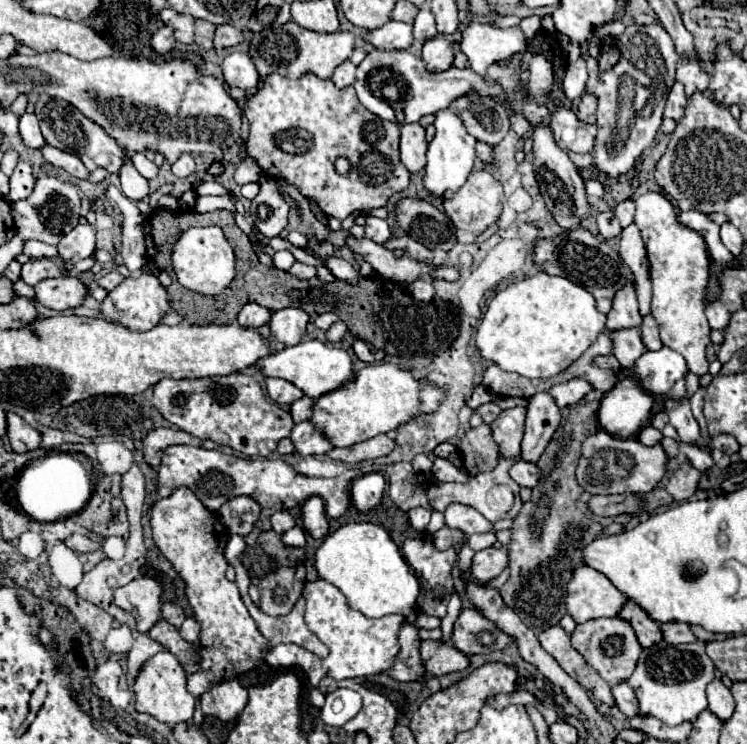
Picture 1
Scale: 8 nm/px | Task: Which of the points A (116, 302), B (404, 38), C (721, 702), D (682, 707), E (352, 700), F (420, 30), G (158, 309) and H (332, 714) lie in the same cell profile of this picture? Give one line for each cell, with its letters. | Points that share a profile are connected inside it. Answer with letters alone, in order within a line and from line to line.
A G
B
C
D
E H
F

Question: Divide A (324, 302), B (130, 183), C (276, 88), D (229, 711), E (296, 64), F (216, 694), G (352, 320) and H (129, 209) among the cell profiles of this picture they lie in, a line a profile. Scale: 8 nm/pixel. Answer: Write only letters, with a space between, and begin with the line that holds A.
A G
B
C
D F
E
H

